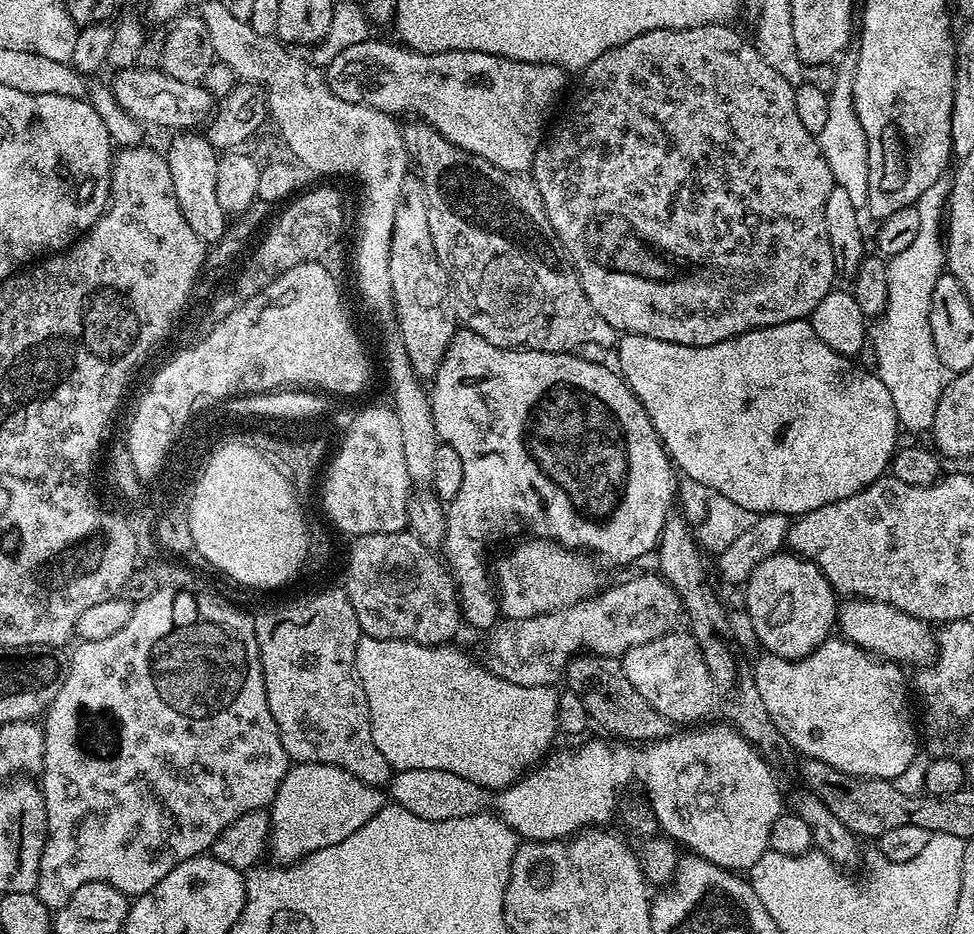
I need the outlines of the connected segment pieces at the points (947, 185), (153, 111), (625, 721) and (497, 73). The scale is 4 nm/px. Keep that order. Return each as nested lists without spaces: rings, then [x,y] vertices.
[[[941,178],[917,198],[915,208],[918,210],[918,234],[911,240],[910,246],[902,250],[902,254],[891,257],[887,261],[889,278],[889,300],[885,312],[871,325],[871,339],[876,339],[876,365],[874,371],[882,386],[890,390],[890,398],[894,401],[894,414],[897,425],[908,432],[927,433],[934,422],[934,414],[938,410],[938,398],[942,398],[942,390],[946,383],[946,370],[938,358],[938,350],[934,350],[934,334],[930,334],[930,298],[934,294],[934,286],[938,278],[946,272],[946,248],[936,237],[936,223],[941,223],[948,195],[952,192],[952,181]]]
[[[131,67],[121,69],[115,73],[114,82],[111,81],[110,87],[114,93],[115,100],[120,108],[126,110],[135,120],[143,124],[156,124],[164,128],[176,128],[172,130],[194,130],[201,124],[207,125],[214,112],[214,98],[203,88],[201,83],[194,84],[188,82],[179,82],[176,78],[170,78],[163,69],[144,70],[142,68]]]
[[[577,654],[568,663],[563,674],[567,691],[578,694],[582,698],[582,706],[586,706],[586,714],[593,725],[601,728],[601,733],[624,742],[655,742],[673,735],[674,725],[666,719],[630,682],[624,677],[622,664],[615,656],[594,656]]]
[[[369,38],[357,45],[350,46],[349,49],[338,54],[332,62],[326,67],[326,81],[329,90],[334,94],[338,94],[338,98],[342,98],[346,102],[354,102],[362,106],[370,106],[379,112],[389,114],[397,114],[396,112],[409,112],[412,116],[417,116],[417,121],[423,122],[427,127],[442,134],[450,142],[454,142],[454,146],[460,148],[461,153],[468,156],[477,156],[486,162],[490,162],[494,166],[498,166],[507,172],[527,173],[531,169],[536,152],[546,135],[546,125],[549,123],[548,111],[552,108],[552,103],[560,96],[560,91],[564,88],[565,69],[558,68],[553,64],[527,64],[521,60],[507,60],[501,56],[494,54],[486,54],[485,52],[414,52],[410,48],[405,48],[399,43],[387,44],[384,40],[375,40]]]

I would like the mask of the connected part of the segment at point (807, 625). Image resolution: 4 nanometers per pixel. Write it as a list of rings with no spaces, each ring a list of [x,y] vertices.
[[[781,550],[776,555],[763,560],[750,574],[747,584],[743,585],[743,607],[754,622],[756,643],[769,656],[801,660],[806,658],[825,640],[833,635],[838,624],[838,593],[832,583],[824,577],[824,572],[813,560],[805,560],[788,550]]]

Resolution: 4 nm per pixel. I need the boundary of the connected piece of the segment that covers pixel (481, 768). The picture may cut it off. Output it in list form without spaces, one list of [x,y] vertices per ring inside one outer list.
[[[361,635],[356,651],[356,677],[360,679],[360,685],[366,694],[368,714],[372,718],[374,746],[378,746],[378,750],[382,750],[382,758],[386,758],[386,762],[390,762],[393,769],[402,772],[406,770],[450,770],[450,774],[470,778],[470,782],[489,790],[509,788],[515,780],[525,775],[553,747],[553,745],[551,746],[552,739],[555,738],[556,732],[558,733],[556,723],[558,718],[557,689],[552,686],[547,688],[514,686],[514,682],[506,682],[506,678],[495,676],[489,668],[484,667],[479,659],[471,660],[462,649],[452,647],[415,644],[413,640],[379,640],[373,636]]]

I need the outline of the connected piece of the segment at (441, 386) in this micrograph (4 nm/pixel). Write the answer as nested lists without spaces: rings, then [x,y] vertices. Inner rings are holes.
[[[457,330],[435,376],[431,377],[430,384],[432,384],[430,399],[436,435],[443,443],[449,444],[454,454],[458,454],[462,464],[462,484],[458,486],[456,497],[447,501],[446,504],[442,560],[456,585],[460,601],[460,615],[467,627],[469,624],[472,628],[491,630],[498,623],[498,597],[489,575],[487,578],[484,572],[482,560],[488,544],[502,539],[503,536],[520,538],[527,533],[524,532],[527,528],[532,528],[533,537],[554,540],[563,544],[565,548],[583,550],[588,554],[597,552],[602,559],[609,560],[612,564],[632,564],[635,560],[642,559],[647,552],[649,555],[655,549],[660,540],[660,531],[666,514],[673,511],[672,499],[676,496],[678,472],[672,461],[668,459],[664,443],[654,430],[642,402],[633,394],[619,371],[612,369],[611,372],[606,365],[595,364],[592,360],[583,360],[580,354],[571,352],[534,352],[519,348],[499,348],[486,342],[486,338],[482,338],[479,331]]]

